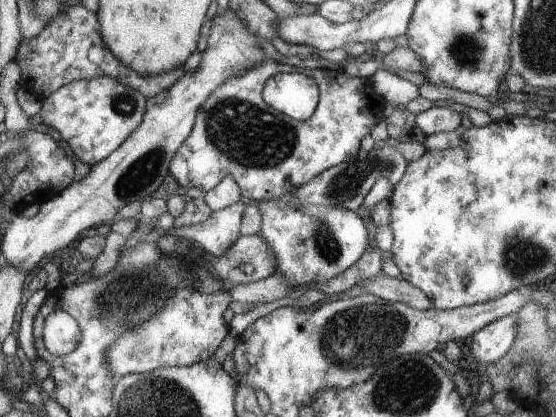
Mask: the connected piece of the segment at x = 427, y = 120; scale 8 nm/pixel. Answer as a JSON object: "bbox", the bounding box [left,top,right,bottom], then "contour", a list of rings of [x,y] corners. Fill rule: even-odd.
{"bbox":[414,105,462,136],"contour":[[[436,105],[416,115],[414,125],[427,136],[438,132],[453,132],[462,128],[462,116],[451,108]]]}

